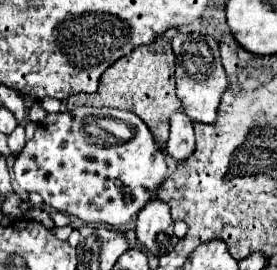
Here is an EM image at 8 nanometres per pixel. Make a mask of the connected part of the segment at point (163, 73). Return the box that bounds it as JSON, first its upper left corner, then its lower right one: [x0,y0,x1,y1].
[88,34,180,146]

